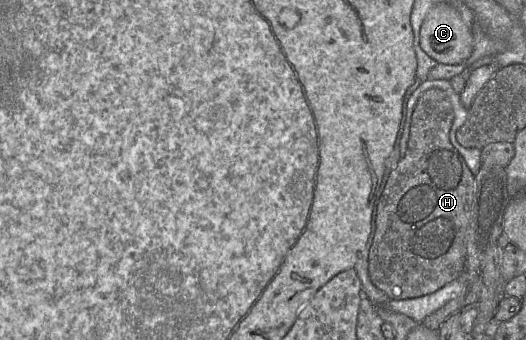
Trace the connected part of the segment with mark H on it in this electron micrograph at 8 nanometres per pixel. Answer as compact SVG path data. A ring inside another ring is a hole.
M437 88L427 89L421 94L421 96L419 97L419 99L413 109L411 117L406 116L406 107L405 107L404 136L403 136L402 140L406 140L406 138L407 138L406 151L400 157L395 168L391 171L384 188L381 189L380 192L378 192L378 198L376 199L376 209L375 209L375 233L374 233L373 243L370 247L369 256L368 256L368 275L369 275L371 282L373 283L374 286L376 286L378 289L383 291L390 299L405 300L405 299L412 299L412 298L417 298L417 297L422 297L422 296L425 296L428 294L432 294L432 293L436 292L437 290L439 290L440 288L447 285L448 283L458 279L460 277L461 273L464 271L464 264L465 264L465 258L466 258L466 232L469 227L469 224L471 221L471 216L472 216L472 209L473 209L473 202L474 202L474 195L475 195L475 176L473 175L473 173L469 169L463 156L458 152L458 150L450 142L449 133L450 133L450 129L453 124L453 120L454 120L454 112L453 112L451 102L449 100L448 96L442 90L437 89Z

